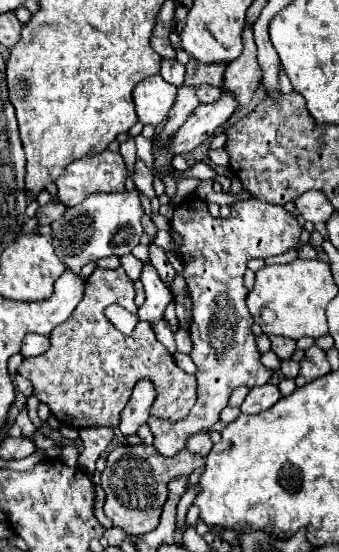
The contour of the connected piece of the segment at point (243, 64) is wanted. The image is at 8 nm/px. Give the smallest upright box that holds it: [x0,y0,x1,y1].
[222,26,260,110]

